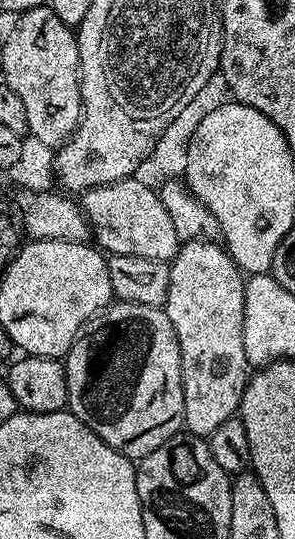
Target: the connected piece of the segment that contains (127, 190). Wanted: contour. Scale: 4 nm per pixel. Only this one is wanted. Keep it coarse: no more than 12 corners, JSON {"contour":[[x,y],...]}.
{"contour":[[139,177],[82,192],[107,255],[170,264],[169,211]]}

